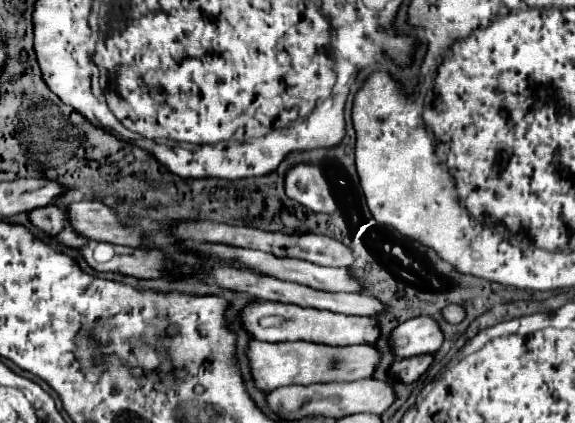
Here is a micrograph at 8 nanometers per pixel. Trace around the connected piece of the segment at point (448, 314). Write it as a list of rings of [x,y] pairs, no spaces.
[[[448,305],[446,309],[442,309],[442,317],[448,323],[460,323],[464,319],[464,309],[460,305]]]

